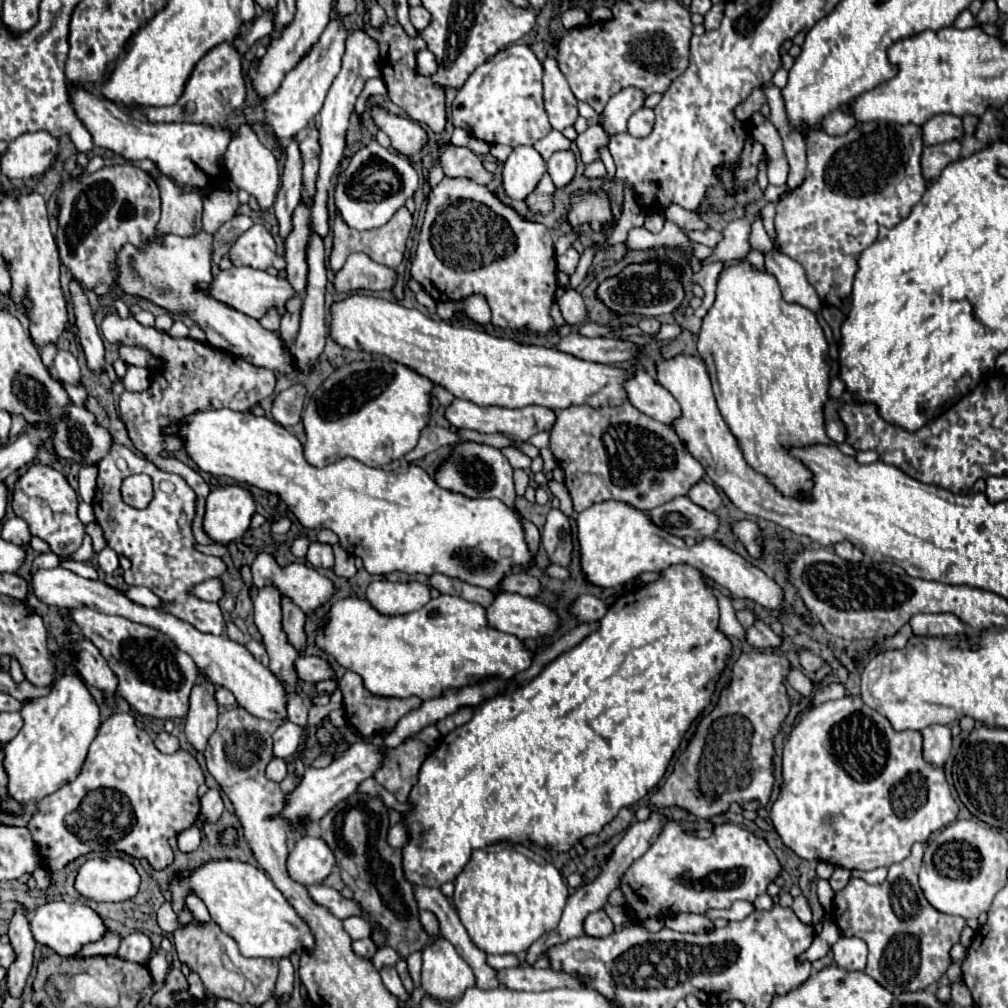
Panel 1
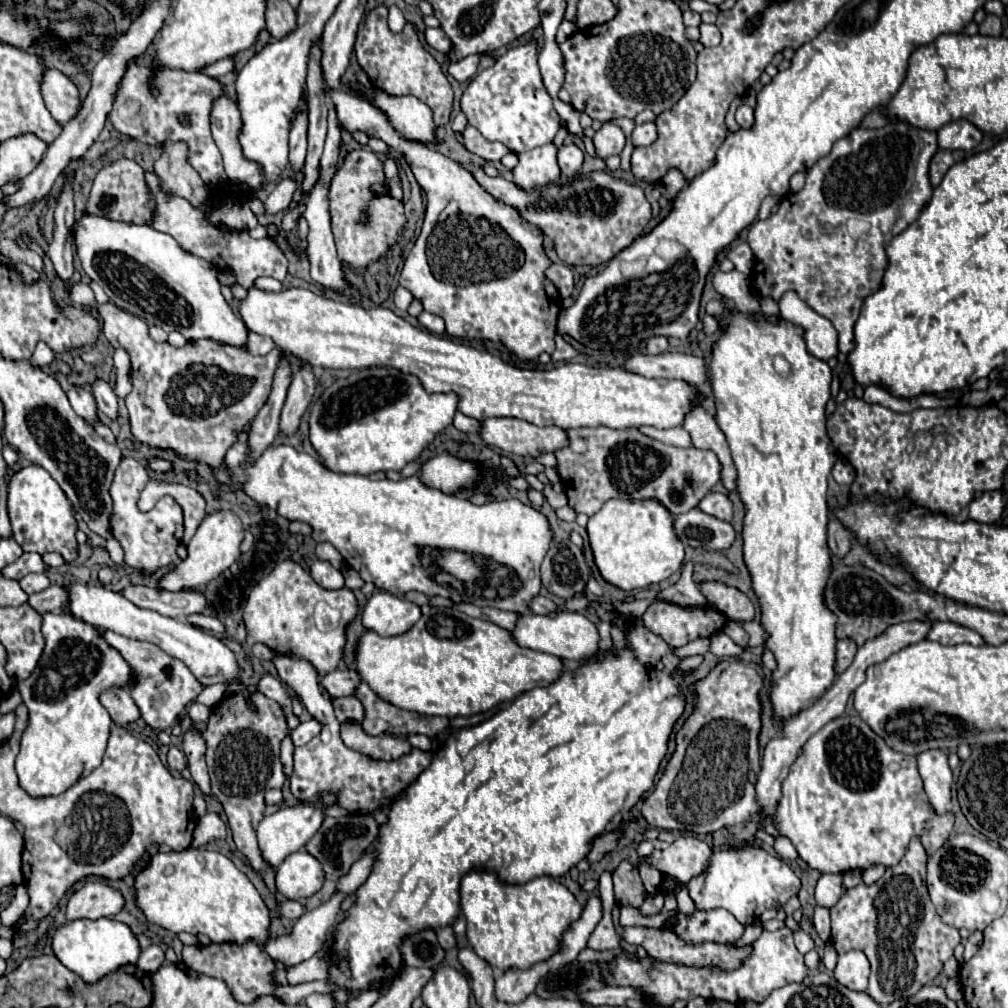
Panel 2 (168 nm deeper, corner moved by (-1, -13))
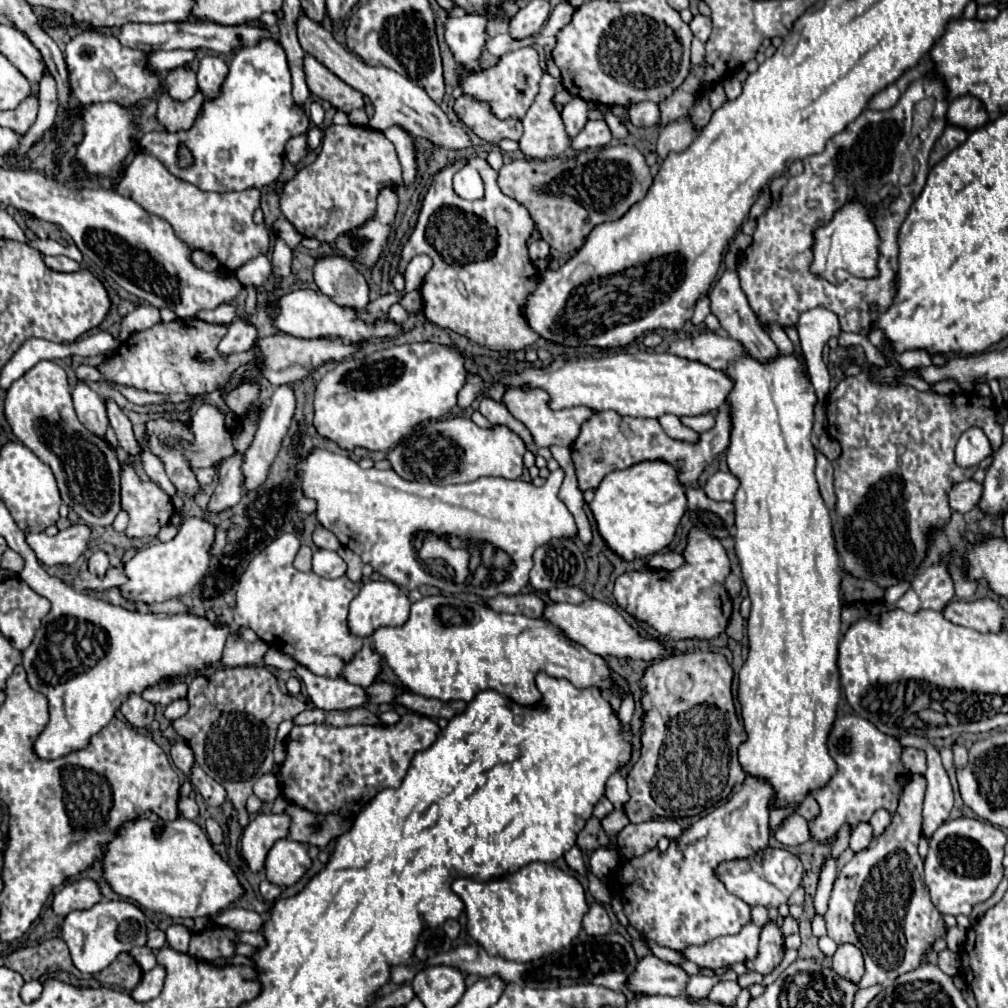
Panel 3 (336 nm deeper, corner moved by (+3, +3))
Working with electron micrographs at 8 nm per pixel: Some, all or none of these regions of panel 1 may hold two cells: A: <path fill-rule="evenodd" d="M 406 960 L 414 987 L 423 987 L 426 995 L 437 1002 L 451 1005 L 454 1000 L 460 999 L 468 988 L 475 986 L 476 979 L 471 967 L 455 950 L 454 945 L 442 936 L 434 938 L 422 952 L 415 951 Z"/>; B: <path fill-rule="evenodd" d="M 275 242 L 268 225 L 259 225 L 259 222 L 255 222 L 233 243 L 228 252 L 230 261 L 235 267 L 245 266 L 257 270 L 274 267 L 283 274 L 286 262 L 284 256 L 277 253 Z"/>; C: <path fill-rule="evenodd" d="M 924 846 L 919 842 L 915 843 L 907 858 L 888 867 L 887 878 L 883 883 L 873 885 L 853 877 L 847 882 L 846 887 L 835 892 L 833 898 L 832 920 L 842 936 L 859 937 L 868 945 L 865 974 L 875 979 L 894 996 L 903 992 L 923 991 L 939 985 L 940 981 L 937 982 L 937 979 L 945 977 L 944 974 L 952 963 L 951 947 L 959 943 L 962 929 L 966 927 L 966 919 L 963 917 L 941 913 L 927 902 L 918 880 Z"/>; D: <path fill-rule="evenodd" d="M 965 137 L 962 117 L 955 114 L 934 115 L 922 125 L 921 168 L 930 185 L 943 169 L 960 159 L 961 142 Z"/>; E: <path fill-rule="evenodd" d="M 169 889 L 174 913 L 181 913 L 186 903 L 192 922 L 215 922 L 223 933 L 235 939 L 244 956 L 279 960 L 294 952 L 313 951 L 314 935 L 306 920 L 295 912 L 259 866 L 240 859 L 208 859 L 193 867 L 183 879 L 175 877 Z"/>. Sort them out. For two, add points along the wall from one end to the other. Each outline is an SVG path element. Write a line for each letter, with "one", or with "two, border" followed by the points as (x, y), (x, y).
A: two, border (422, 952), (420, 969), (420, 985)
B: one
C: one
D: two, border (959, 140), (953, 139), (923, 146)
E: two, border (186, 902), (185, 898), (190, 893), (194, 894), (206, 907), (212, 921)

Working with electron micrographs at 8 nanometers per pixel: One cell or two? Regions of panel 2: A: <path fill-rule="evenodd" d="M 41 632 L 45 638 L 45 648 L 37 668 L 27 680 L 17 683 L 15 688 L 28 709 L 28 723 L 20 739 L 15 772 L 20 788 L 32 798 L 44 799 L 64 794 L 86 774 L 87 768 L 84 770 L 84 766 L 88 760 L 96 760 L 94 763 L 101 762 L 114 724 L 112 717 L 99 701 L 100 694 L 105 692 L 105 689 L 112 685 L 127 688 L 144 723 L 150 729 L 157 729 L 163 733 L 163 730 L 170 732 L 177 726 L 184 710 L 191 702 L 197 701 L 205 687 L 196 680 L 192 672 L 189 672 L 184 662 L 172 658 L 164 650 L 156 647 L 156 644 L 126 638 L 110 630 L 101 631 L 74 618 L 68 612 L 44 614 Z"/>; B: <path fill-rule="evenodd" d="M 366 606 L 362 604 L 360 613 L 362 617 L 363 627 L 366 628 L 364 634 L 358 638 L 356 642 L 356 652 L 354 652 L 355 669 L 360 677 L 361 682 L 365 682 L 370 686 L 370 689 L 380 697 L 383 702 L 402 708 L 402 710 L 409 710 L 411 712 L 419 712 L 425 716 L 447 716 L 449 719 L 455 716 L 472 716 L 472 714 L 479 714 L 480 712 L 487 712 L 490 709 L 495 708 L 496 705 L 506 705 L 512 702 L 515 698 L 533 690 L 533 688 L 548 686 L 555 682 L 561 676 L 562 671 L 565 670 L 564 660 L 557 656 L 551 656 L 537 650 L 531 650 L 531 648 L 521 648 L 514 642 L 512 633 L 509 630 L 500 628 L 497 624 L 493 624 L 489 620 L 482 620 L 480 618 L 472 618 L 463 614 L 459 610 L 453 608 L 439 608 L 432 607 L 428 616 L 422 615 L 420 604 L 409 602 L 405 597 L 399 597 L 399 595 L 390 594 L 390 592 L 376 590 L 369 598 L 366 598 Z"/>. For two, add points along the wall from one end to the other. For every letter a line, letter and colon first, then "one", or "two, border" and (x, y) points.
A: two, border (101, 631), (101, 637), (127, 663), (130, 671), (128, 689)
B: two, border (422, 615), (406, 631), (395, 635), (384, 636), (371, 629), (366, 629)

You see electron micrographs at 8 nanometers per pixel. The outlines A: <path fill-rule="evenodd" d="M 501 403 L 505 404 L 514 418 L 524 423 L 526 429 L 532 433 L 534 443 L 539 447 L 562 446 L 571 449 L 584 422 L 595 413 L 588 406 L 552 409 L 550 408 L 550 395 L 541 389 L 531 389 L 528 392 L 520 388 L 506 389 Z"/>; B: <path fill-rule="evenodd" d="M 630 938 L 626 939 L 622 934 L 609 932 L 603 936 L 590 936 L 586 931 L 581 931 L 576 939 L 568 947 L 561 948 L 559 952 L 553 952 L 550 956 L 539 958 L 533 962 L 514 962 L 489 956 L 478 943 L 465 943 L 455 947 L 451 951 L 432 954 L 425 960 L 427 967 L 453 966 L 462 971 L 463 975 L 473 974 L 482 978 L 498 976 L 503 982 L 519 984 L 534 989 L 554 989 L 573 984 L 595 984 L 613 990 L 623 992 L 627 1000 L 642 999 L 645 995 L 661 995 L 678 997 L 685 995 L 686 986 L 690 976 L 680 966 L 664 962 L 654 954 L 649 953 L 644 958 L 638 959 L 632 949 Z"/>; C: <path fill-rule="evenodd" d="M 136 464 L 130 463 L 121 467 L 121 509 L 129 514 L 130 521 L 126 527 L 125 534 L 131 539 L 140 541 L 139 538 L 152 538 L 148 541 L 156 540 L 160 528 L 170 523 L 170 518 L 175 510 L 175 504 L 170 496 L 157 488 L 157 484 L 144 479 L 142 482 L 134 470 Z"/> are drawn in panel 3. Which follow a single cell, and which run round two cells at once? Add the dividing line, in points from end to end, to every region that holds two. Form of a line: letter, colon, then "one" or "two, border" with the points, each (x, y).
A: one
B: two, border (639, 959), (627, 980), (627, 985), (634, 991), (644, 995)
C: one

